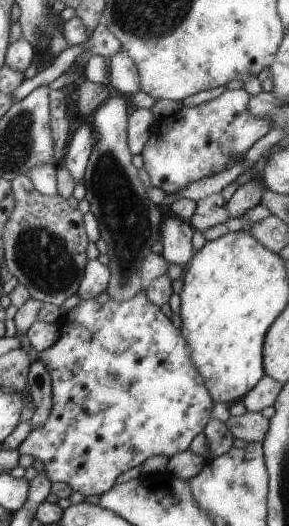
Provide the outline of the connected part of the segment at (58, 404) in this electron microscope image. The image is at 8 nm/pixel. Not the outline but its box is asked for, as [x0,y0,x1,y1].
[18,290,212,496]

